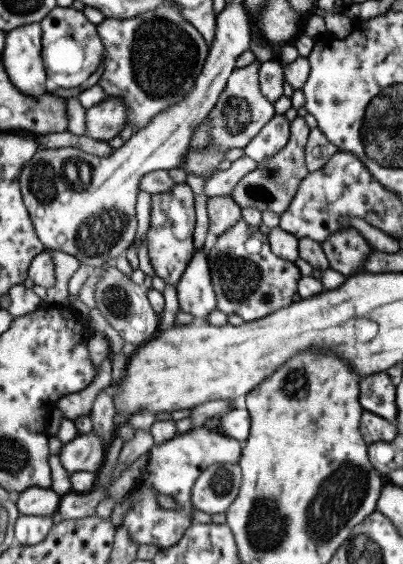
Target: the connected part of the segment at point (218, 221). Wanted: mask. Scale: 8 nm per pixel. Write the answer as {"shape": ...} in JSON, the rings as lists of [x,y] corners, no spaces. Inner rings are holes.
{"shape":[[[229,195],[213,196],[206,199],[208,233],[219,236],[233,226],[240,216],[241,209]]]}

